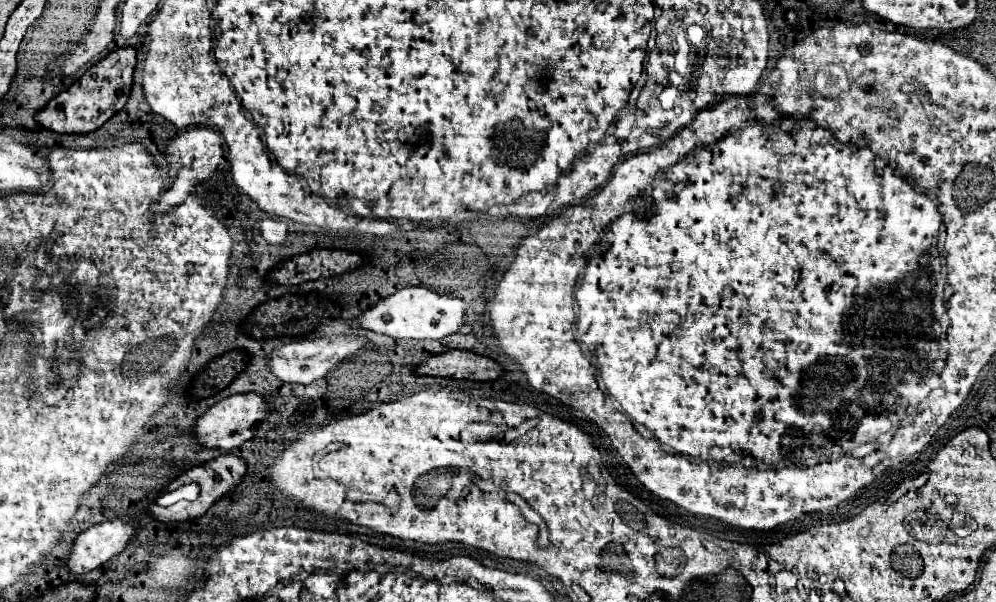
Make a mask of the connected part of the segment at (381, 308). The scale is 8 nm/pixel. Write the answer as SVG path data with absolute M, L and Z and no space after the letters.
M412 286L404 288L378 304L374 304L370 310L366 310L360 316L360 326L374 330L378 334L388 334L392 338L446 338L456 334L464 326L466 316L466 302L462 298L454 298L448 294L438 294L428 288Z

